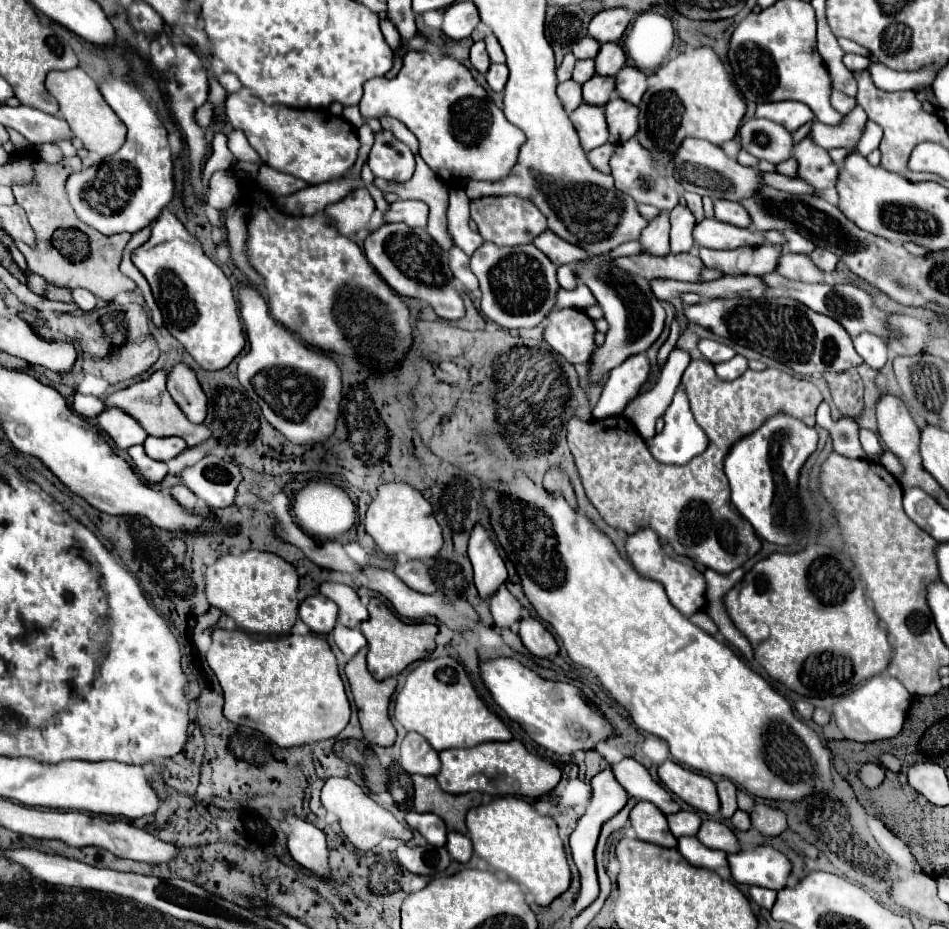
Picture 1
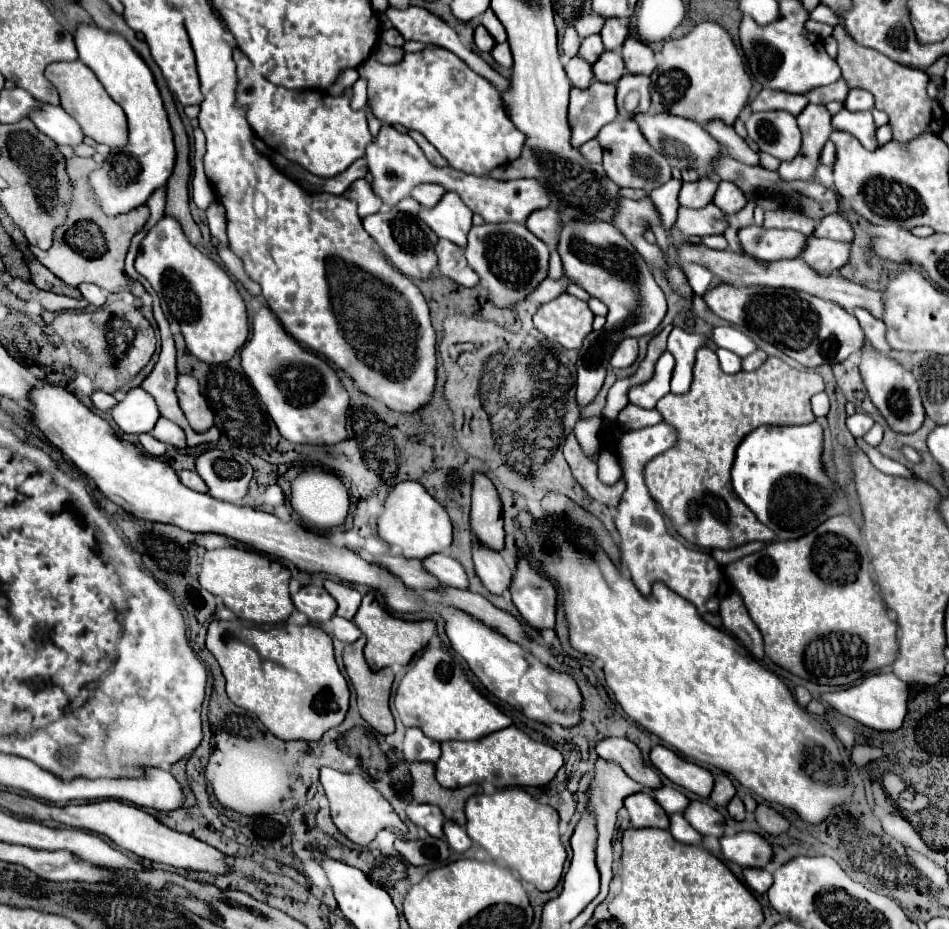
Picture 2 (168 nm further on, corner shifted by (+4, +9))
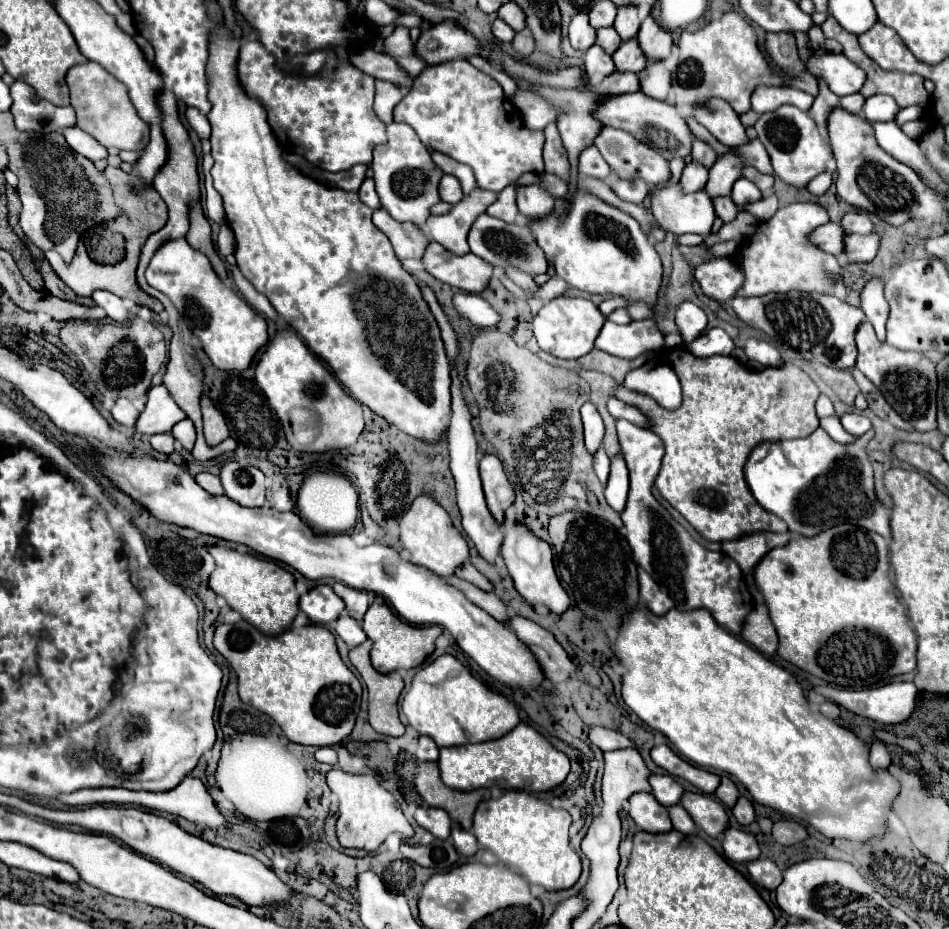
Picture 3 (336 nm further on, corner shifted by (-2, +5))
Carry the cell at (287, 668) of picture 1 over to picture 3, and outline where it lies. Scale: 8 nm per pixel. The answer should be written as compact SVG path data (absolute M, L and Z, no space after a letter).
M246 620L238 624L220 624L214 632L214 648L230 662L238 676L240 700L260 708L266 716L272 716L280 724L284 736L290 742L306 746L332 746L342 742L354 728L354 720L360 710L362 686L358 678L340 660L334 634L324 626L308 624L304 628L290 628L278 636L264 636Z

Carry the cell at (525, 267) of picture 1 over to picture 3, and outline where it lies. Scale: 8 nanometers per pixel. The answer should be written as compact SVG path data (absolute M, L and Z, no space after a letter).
M482 214L472 224L472 230L468 234L468 244L470 244L470 252L480 256L482 260L486 260L488 264L492 264L496 274L506 272L506 266L514 266L514 268L526 272L528 276L544 274L548 270L546 256L544 256L544 252L540 252L540 246L536 244L532 230L528 226L522 226L522 224L508 224L504 220Z

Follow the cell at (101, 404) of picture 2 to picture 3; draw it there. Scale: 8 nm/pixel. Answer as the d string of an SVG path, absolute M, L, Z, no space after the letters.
M118 398L118 400L114 402L114 406L112 406L110 412L112 412L114 420L120 422L120 424L124 424L124 426L134 426L136 416L140 414L140 412L130 404L130 400L124 400L124 398Z

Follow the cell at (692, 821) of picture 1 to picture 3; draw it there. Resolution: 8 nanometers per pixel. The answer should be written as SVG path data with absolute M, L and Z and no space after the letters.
M664 774L664 776L650 776L650 786L652 786L652 794L656 796L656 800L660 804L664 804L668 808L680 804L684 788L674 778L670 778L668 774Z

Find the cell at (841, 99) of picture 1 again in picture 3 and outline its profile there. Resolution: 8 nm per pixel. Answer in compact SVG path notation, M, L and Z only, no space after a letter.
M872 96L866 100L862 112L868 122L886 122L886 120L894 120L898 106L892 96Z

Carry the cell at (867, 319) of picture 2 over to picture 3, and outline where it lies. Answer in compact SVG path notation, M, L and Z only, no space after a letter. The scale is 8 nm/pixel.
M872 278L866 288L860 294L862 298L862 310L866 314L866 320L874 326L878 340L886 340L886 320L888 320L888 302L884 298L884 282L878 278Z

